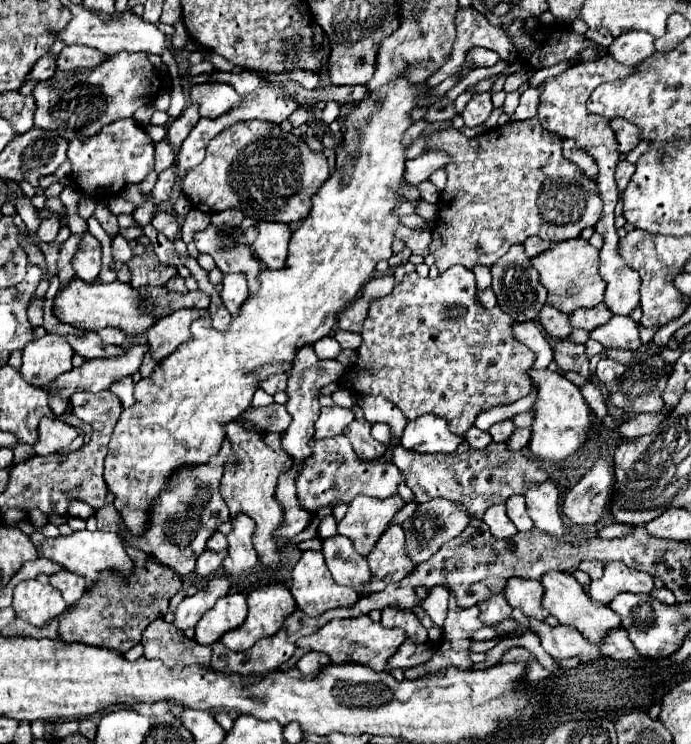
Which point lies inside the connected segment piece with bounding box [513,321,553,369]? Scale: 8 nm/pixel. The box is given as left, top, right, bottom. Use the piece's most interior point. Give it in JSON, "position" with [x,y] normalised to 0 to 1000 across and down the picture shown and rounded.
{"position":[764,446]}

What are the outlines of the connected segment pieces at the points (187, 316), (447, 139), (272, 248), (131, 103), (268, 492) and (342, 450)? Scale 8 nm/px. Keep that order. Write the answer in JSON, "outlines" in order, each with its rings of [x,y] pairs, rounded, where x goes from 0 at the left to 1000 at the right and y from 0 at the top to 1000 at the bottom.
{"outlines":[[[[256,415],[256,418],[250,418],[250,421],[233,426],[233,429],[216,442],[216,448],[213,448],[213,458],[216,458],[216,464],[219,464],[219,480],[221,480],[224,485],[236,485],[236,483],[245,480],[262,461],[271,461],[271,458],[276,456],[274,437],[276,437],[285,426],[300,426],[300,429],[305,431],[302,421],[300,421],[300,418],[291,418],[291,415]]],[[[777,157],[763,163],[737,163],[685,187],[676,187],[661,173],[632,176],[624,181],[618,200],[641,200],[656,211],[644,224],[647,251],[638,259],[635,292],[624,324],[624,343],[630,345],[635,367],[644,367],[656,356],[670,356],[673,362],[685,362],[687,356],[711,359],[740,329],[757,327],[768,316],[792,324],[832,321],[847,305],[858,305],[864,292],[870,292],[864,251],[858,243],[844,238],[841,227],[815,211],[812,187],[800,179],[789,179]]],[[[372,297],[366,305],[372,308],[372,319],[366,327],[369,345],[389,362],[404,362],[407,356],[412,356],[421,308],[407,300],[386,297]]],[[[172,69],[155,77],[135,93],[103,98],[80,95],[80,101],[48,120],[51,130],[51,171],[82,176],[97,190],[140,181],[152,168],[190,157],[198,144],[221,141],[233,122],[233,98],[207,71]]],[[[346,569],[326,571],[329,587],[337,595],[337,614],[326,625],[326,636],[317,652],[317,660],[326,671],[326,676],[334,684],[334,695],[343,695],[346,690],[360,692],[369,700],[369,716],[366,716],[366,733],[375,743],[378,759],[392,767],[407,754],[407,738],[398,724],[398,714],[407,708],[407,700],[412,695],[412,684],[407,681],[404,671],[398,668],[398,657],[404,649],[404,638],[418,633],[424,628],[424,617],[415,612],[415,606],[395,606],[386,598],[381,598],[381,587],[375,582],[357,579]]],[[[488,585],[476,590],[447,590],[447,601],[453,612],[447,612],[430,641],[430,671],[436,684],[447,690],[459,690],[467,681],[485,681],[491,676],[505,676],[517,665],[540,665],[540,668],[566,668],[575,663],[575,652],[583,647],[575,625],[560,620],[522,620],[522,614],[511,606],[511,598],[502,585]]]]}

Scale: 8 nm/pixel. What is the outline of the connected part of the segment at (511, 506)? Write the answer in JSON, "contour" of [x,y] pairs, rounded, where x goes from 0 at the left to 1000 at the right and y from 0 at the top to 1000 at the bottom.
{"contour":[[[737,668],[737,673],[731,676],[734,679],[734,690],[737,690],[737,698],[745,703],[745,708],[751,714],[766,714],[771,711],[771,698],[766,695],[763,690],[763,679],[760,679],[760,668]]]}

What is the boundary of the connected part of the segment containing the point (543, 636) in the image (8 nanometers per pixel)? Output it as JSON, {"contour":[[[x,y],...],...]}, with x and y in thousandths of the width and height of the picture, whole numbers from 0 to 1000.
{"contour":[[[763,829],[763,832],[766,832],[766,845],[780,853],[783,870],[800,886],[823,886],[838,880],[844,888],[858,888],[870,883],[867,872],[858,864],[852,864],[847,856],[841,856],[841,851],[835,851],[832,845],[823,845],[815,840],[797,843],[771,829]]]}

